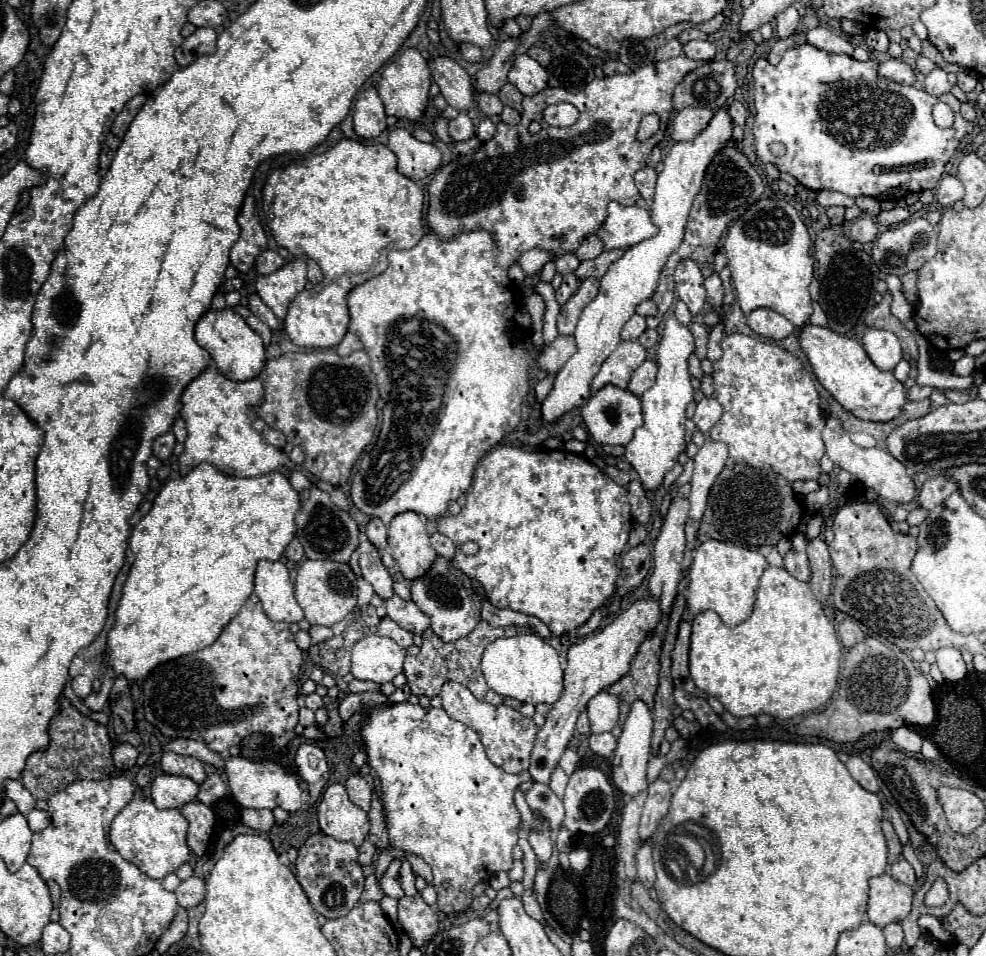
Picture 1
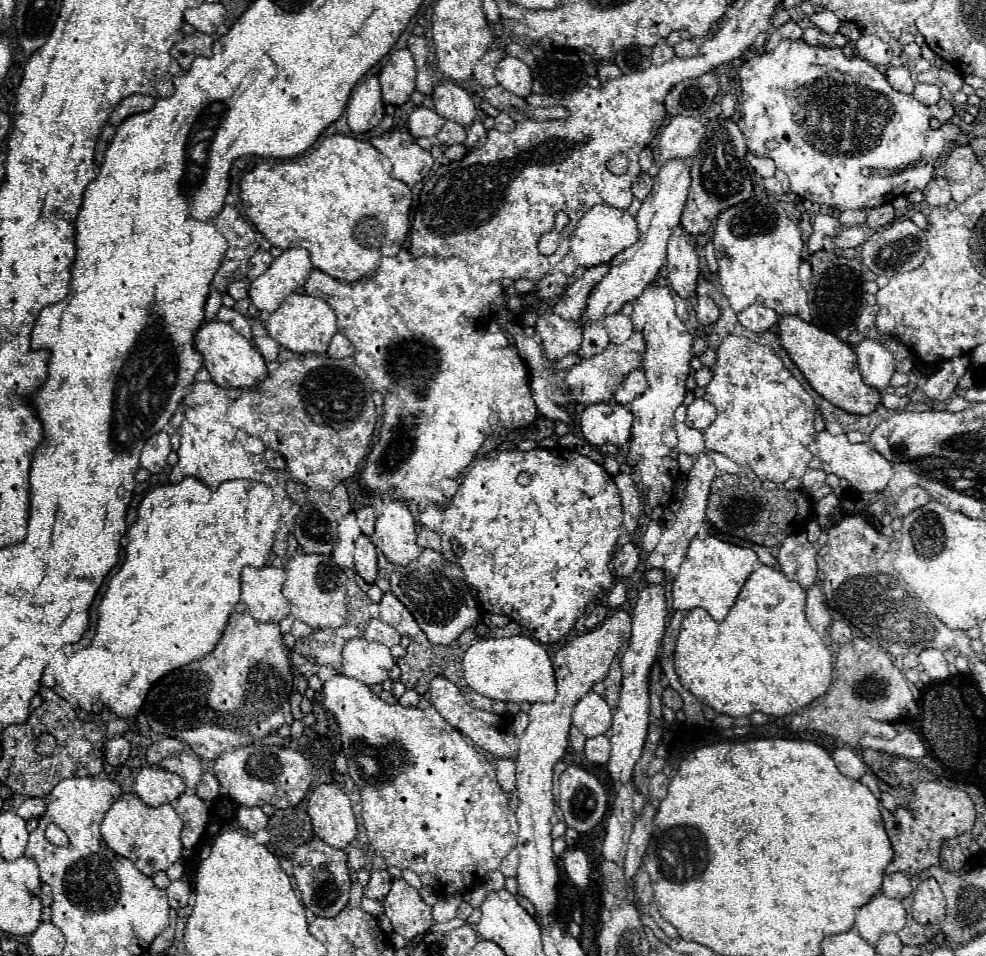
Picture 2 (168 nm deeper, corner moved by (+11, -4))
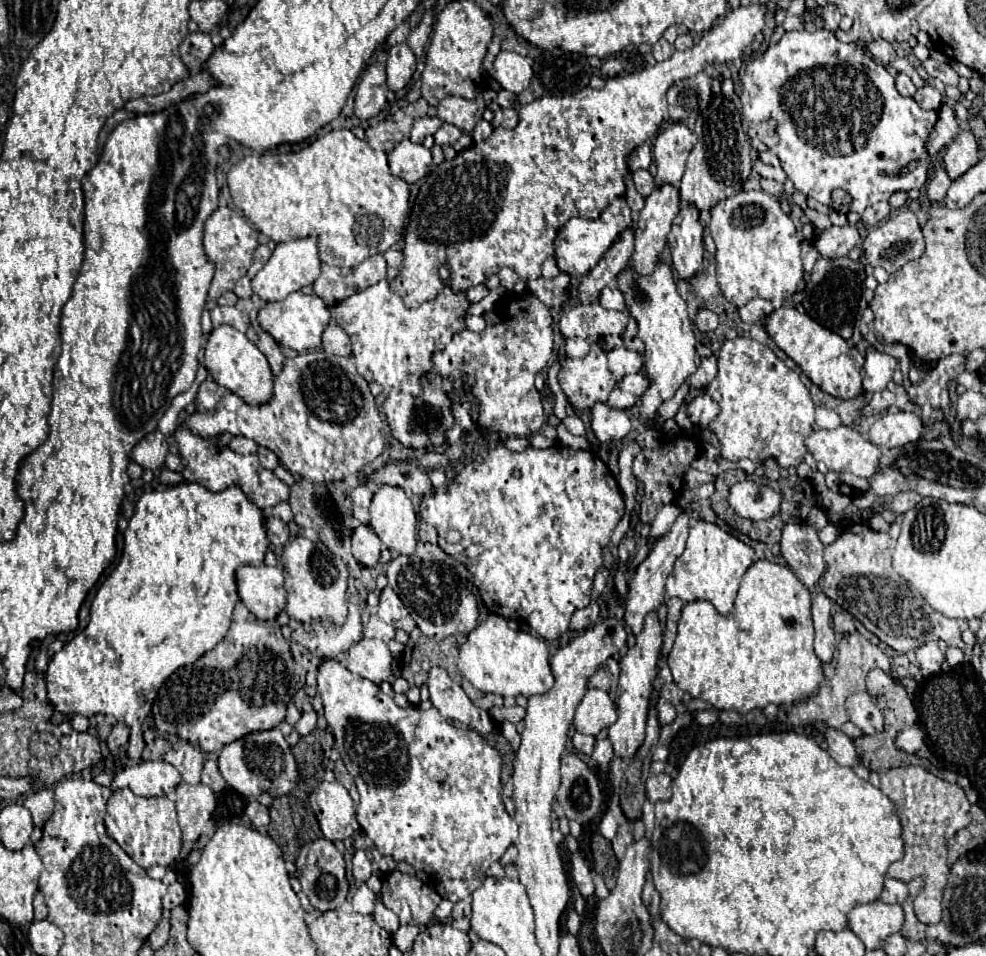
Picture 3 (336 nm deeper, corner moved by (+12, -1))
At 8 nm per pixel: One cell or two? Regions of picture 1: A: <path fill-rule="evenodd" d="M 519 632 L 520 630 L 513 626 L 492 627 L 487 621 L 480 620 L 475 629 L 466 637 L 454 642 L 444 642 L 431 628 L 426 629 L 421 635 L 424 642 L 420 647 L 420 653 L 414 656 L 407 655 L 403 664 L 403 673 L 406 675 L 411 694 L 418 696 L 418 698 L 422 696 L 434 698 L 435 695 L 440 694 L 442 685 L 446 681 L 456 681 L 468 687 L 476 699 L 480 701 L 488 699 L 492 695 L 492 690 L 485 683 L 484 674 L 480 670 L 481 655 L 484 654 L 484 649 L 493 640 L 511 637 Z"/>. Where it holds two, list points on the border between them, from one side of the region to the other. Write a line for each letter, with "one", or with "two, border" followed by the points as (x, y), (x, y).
A: one

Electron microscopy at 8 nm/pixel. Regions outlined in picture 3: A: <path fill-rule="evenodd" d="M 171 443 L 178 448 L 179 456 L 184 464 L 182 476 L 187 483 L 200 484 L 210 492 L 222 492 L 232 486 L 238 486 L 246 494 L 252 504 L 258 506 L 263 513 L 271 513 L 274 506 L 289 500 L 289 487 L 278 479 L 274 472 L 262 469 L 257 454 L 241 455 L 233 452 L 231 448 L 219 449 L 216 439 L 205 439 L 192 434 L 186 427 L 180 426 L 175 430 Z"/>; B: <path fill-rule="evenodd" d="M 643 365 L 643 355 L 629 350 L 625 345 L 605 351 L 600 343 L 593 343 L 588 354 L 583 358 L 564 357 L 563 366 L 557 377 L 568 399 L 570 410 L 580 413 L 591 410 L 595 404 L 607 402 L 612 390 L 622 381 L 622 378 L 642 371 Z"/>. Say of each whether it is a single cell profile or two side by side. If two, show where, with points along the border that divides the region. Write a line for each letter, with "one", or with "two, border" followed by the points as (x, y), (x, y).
A: one
B: one

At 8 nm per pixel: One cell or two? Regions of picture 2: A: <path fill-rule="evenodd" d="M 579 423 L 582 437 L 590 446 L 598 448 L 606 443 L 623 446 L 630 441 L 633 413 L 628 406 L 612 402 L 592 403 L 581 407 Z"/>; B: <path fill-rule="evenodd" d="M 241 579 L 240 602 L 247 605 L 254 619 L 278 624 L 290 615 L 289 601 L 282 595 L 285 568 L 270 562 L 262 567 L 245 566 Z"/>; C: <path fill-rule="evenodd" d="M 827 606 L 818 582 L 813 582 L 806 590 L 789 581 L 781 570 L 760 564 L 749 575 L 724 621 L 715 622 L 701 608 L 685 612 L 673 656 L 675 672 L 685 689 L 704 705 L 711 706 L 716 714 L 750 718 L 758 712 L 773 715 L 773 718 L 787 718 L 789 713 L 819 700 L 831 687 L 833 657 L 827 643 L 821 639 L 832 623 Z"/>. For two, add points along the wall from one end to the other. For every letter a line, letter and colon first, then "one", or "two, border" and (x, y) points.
A: one
B: one
C: two, border (806, 590), (806, 619), (820, 635)

